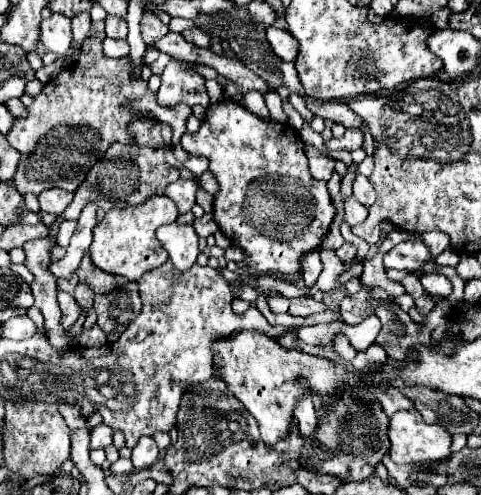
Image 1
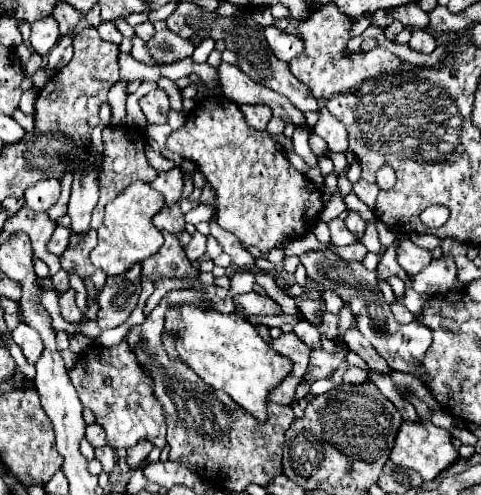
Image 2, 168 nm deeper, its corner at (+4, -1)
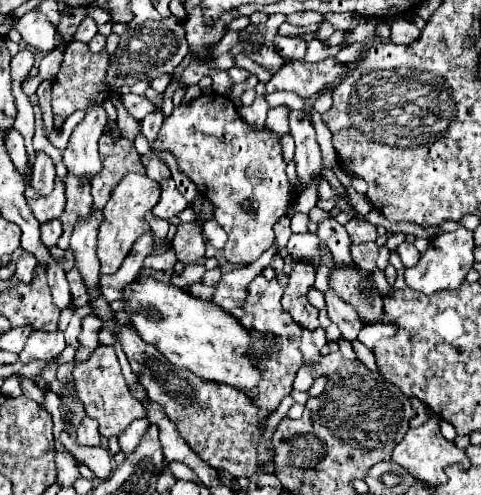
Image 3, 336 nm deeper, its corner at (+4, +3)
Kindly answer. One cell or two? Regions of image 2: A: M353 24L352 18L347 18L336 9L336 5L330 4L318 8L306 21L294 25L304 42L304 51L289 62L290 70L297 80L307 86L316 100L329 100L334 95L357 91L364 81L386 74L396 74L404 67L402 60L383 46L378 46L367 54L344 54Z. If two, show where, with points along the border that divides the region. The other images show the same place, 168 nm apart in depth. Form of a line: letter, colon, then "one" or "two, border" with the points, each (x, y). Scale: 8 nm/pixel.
A: one

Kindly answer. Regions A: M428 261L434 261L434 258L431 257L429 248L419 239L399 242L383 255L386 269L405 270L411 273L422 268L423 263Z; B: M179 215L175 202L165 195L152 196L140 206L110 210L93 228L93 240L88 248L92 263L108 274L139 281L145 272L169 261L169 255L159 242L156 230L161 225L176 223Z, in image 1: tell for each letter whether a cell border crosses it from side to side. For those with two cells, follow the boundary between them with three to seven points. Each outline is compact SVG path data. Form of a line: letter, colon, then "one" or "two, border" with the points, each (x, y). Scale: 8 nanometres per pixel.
A: one
B: one

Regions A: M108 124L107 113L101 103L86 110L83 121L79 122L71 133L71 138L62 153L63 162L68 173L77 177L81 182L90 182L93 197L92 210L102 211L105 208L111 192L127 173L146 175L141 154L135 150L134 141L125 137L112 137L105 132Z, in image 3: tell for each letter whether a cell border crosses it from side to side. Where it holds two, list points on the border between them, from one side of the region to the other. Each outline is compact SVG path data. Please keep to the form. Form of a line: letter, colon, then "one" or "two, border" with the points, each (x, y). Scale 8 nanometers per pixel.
A: two, border (104, 131), (98, 138), (98, 152), (102, 161), (102, 168), (90, 182)

